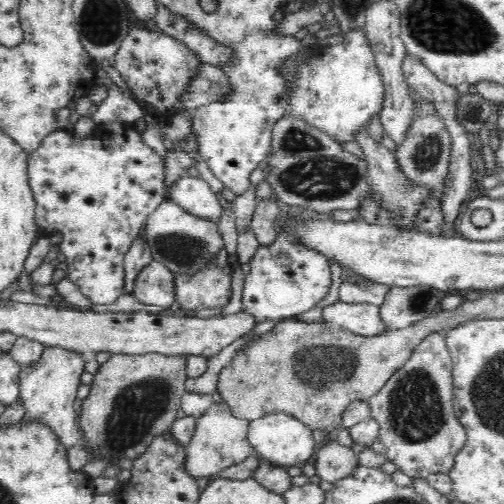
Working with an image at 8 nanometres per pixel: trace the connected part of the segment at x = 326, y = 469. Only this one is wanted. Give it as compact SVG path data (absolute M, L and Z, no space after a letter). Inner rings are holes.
M330 441L316 452L315 472L323 480L336 483L348 478L360 465L359 456L352 447Z

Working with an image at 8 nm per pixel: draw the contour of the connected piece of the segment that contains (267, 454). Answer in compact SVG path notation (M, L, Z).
M270 411L248 421L248 442L264 461L287 467L291 464L304 464L314 452L312 429L292 415L282 411Z

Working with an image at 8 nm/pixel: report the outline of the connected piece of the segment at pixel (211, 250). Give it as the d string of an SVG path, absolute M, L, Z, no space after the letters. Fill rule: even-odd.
M164 199L150 212L143 230L152 258L167 266L175 275L193 275L206 270L215 263L216 254L226 248L219 221L188 212L171 199Z

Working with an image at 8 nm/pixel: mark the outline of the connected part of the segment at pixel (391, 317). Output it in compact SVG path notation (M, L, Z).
M423 284L391 287L379 305L390 328L399 329L429 317L439 309L440 291Z

